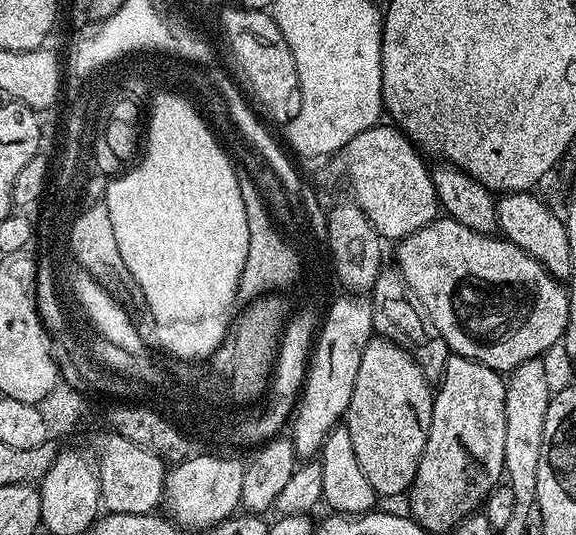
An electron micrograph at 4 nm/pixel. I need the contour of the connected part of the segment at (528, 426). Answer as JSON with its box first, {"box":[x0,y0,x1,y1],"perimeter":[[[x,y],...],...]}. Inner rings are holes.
{"box":[505,359,552,503],"perimeter":[[[539,359],[517,365],[505,379],[505,461],[506,482],[518,503],[536,503],[537,461],[541,461],[541,433],[545,413],[551,404],[552,391],[545,383],[545,372]]]}

